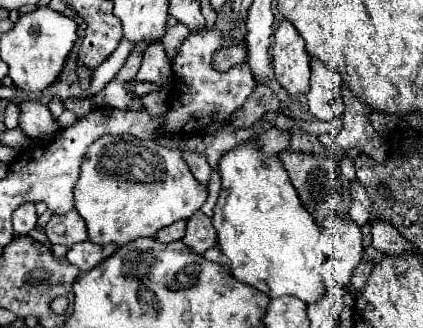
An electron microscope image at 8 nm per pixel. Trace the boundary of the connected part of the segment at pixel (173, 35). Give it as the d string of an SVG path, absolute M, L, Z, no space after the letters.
M180 22L174 28L168 28L166 34L164 34L164 38L162 38L162 44L164 44L166 52L174 54L176 52L176 44L182 42L186 38L186 34L190 34L190 30L184 28L184 24L180 24Z

